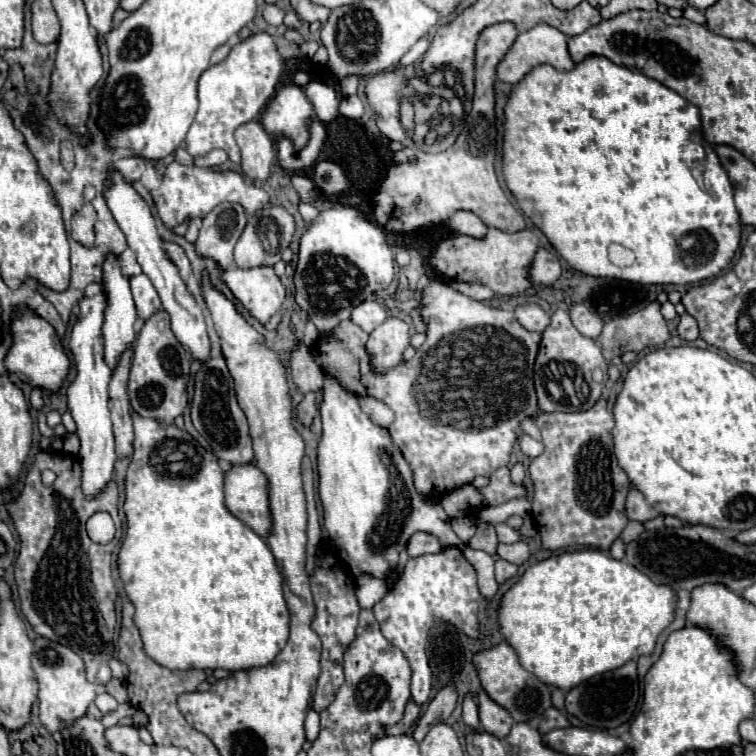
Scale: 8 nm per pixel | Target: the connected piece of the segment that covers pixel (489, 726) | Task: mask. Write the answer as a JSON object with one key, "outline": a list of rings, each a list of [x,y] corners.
{"outline":[[[484,690],[478,692],[478,712],[482,728],[498,738],[506,736],[514,724],[512,716],[500,704],[496,704]]]}

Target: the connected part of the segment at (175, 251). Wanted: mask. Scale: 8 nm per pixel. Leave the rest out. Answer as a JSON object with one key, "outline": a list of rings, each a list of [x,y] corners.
{"outline":[[[164,242],[164,250],[166,250],[168,258],[178,266],[180,276],[182,276],[182,280],[186,282],[186,280],[188,280],[188,274],[190,274],[190,262],[188,262],[184,250],[182,250],[176,242]]]}

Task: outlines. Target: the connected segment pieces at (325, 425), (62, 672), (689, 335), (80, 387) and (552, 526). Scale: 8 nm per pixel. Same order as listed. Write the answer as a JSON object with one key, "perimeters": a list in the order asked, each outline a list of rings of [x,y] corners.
{"perimeters":[[[[330,376],[324,378],[324,400],[322,400],[322,404],[320,404],[320,416],[322,416],[322,440],[320,440],[320,444],[318,444],[318,472],[320,472],[320,488],[318,488],[318,494],[320,494],[322,506],[324,506],[324,528],[326,528],[326,532],[328,532],[328,542],[330,542],[330,546],[338,550],[340,558],[348,564],[348,570],[350,570],[350,574],[352,574],[354,578],[360,578],[360,576],[364,576],[364,574],[374,576],[374,578],[388,578],[388,576],[392,574],[392,570],[396,568],[400,550],[404,550],[406,542],[410,540],[410,536],[412,536],[414,532],[430,532],[432,536],[438,536],[442,548],[450,548],[450,546],[454,546],[454,548],[458,548],[458,550],[464,550],[464,548],[466,548],[466,544],[464,544],[464,542],[456,536],[456,532],[452,530],[450,516],[446,516],[442,504],[440,504],[438,500],[434,500],[434,498],[422,496],[422,494],[414,488],[414,478],[412,478],[414,472],[412,472],[412,468],[406,464],[402,452],[400,452],[400,450],[394,446],[394,442],[390,440],[388,430],[384,430],[384,428],[372,424],[370,418],[360,410],[360,406],[358,406],[358,396],[346,392],[346,390],[344,390],[334,378],[330,378]]],[[[38,636],[34,640],[32,668],[34,668],[34,674],[36,674],[38,684],[40,684],[40,692],[38,692],[40,722],[44,724],[44,728],[50,734],[60,732],[62,728],[70,728],[70,724],[74,724],[74,720],[86,716],[88,706],[94,702],[94,698],[98,694],[108,692],[108,686],[104,688],[104,686],[88,682],[84,662],[74,650],[70,650],[62,644],[56,644],[52,640],[46,640],[42,636]]],[[[684,314],[684,316],[680,318],[680,324],[678,324],[676,332],[678,332],[680,340],[690,340],[690,342],[696,340],[696,338],[698,338],[698,326],[696,326],[696,320],[694,320],[690,314]]],[[[96,294],[94,298],[82,298],[78,322],[72,328],[70,350],[76,360],[76,380],[68,388],[68,410],[78,426],[76,436],[80,438],[80,466],[82,466],[82,492],[88,500],[96,498],[108,482],[114,478],[116,464],[116,446],[112,434],[112,420],[108,410],[108,382],[112,378],[112,370],[106,366],[102,358],[102,332],[100,326],[104,322],[106,298],[104,294]]],[[[600,398],[586,412],[542,412],[536,418],[536,426],[542,432],[544,452],[530,462],[530,478],[534,482],[532,514],[542,536],[542,546],[548,550],[568,548],[568,546],[592,546],[598,550],[608,550],[610,544],[620,536],[628,518],[624,512],[624,500],[630,490],[630,480],[626,472],[618,466],[614,456],[612,428],[614,416],[606,408],[606,400]]]]}

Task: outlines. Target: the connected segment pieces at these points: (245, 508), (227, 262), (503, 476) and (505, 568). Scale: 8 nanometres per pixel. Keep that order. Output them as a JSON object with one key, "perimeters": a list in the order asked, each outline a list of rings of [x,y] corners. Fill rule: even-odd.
{"perimeters":[[[[232,466],[230,472],[226,472],[226,508],[238,516],[246,526],[250,526],[258,536],[268,538],[272,530],[272,516],[270,516],[270,498],[268,498],[268,478],[262,470],[256,466]]],[[[218,204],[202,222],[196,250],[220,264],[222,270],[234,264],[232,250],[246,226],[246,210],[240,204]]],[[[498,468],[492,476],[490,476],[490,484],[480,488],[478,492],[482,492],[486,506],[500,506],[512,498],[526,498],[526,488],[522,484],[514,484],[510,478],[510,468]]],[[[496,560],[496,582],[504,584],[506,580],[510,580],[514,574],[518,572],[518,566],[506,560]]]]}

